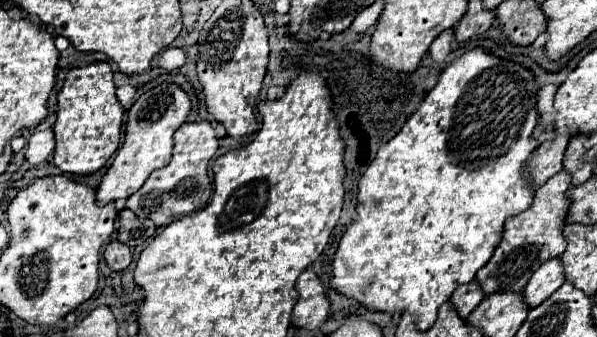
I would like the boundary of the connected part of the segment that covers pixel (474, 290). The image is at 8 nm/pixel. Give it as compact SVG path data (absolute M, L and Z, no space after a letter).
M474 279L472 283L460 285L460 287L452 293L450 301L456 303L454 307L458 309L458 313L462 313L462 317L468 317L470 311L476 307L476 303L482 301L482 297L484 297L484 291L482 291L480 283Z

